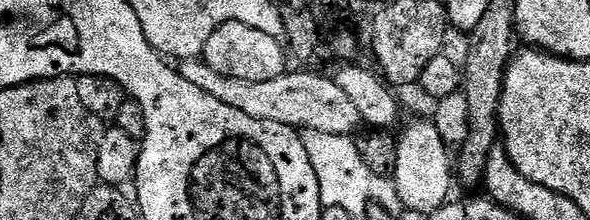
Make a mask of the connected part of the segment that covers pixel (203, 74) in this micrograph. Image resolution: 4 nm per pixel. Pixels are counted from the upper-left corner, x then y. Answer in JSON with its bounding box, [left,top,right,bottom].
[178,59,362,137]

